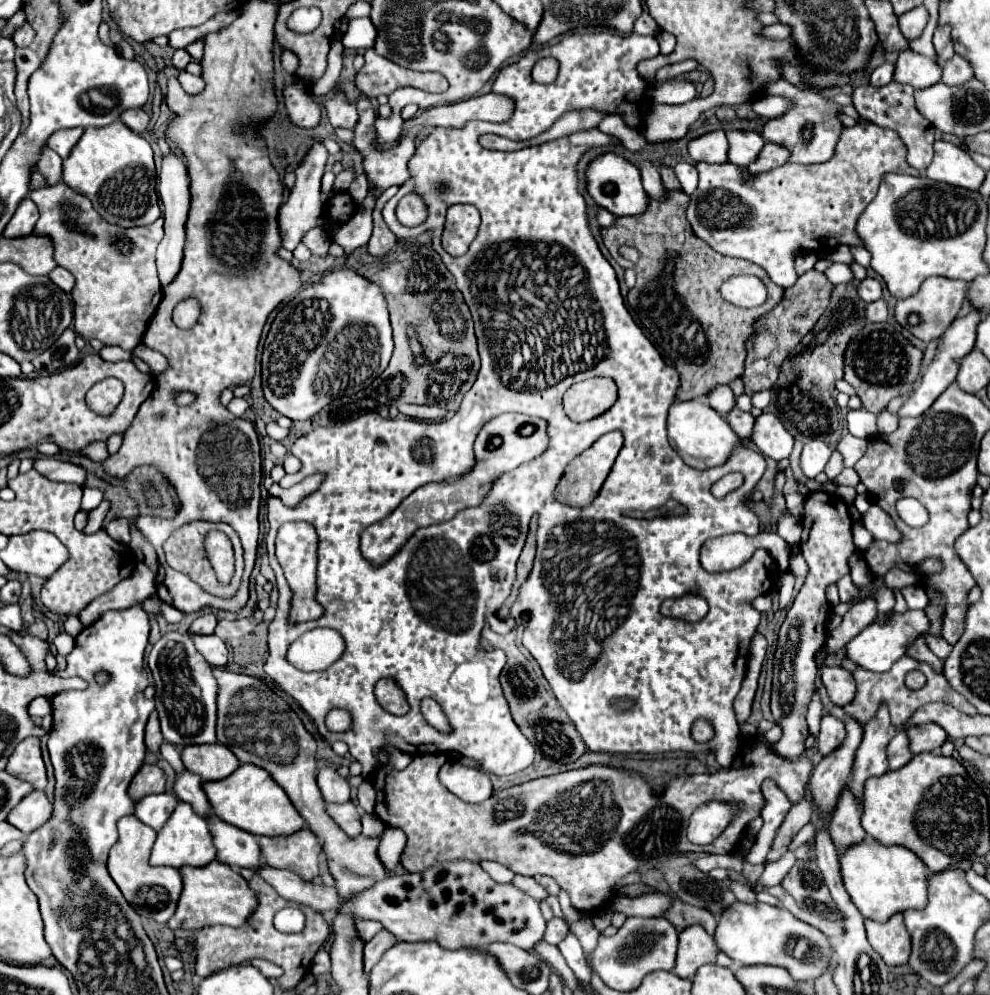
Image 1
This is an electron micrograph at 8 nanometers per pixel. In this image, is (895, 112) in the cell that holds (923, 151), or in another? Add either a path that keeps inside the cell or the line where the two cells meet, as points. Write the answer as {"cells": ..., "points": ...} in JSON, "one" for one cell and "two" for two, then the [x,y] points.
{"cells":"one","points":[[911,131]]}

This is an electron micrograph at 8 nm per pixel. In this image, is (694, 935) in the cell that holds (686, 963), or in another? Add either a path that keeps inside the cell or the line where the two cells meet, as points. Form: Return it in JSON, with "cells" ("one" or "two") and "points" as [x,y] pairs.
{"cells":"one","points":[[690,955]]}

